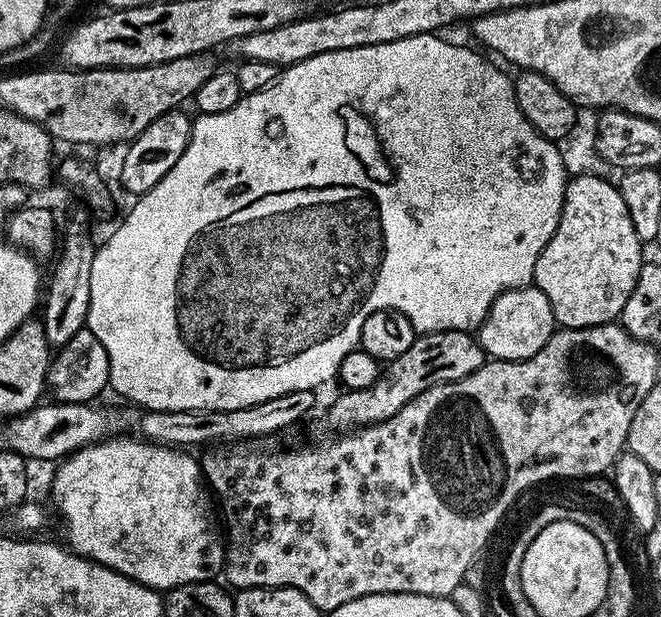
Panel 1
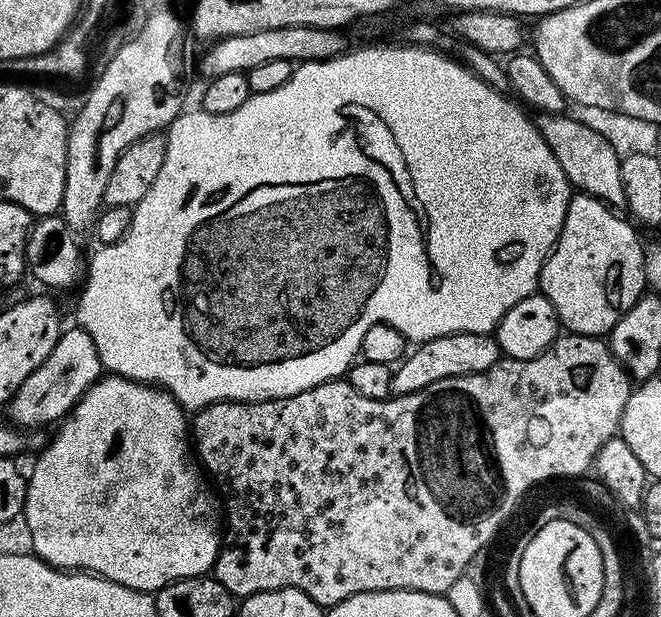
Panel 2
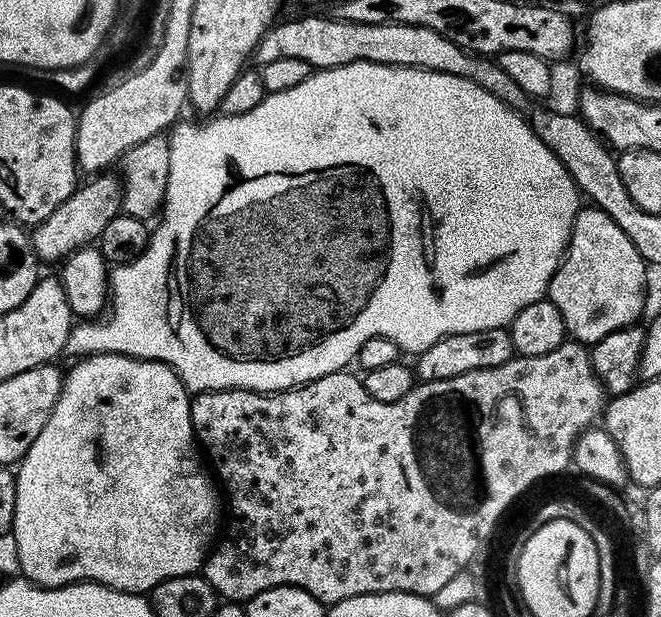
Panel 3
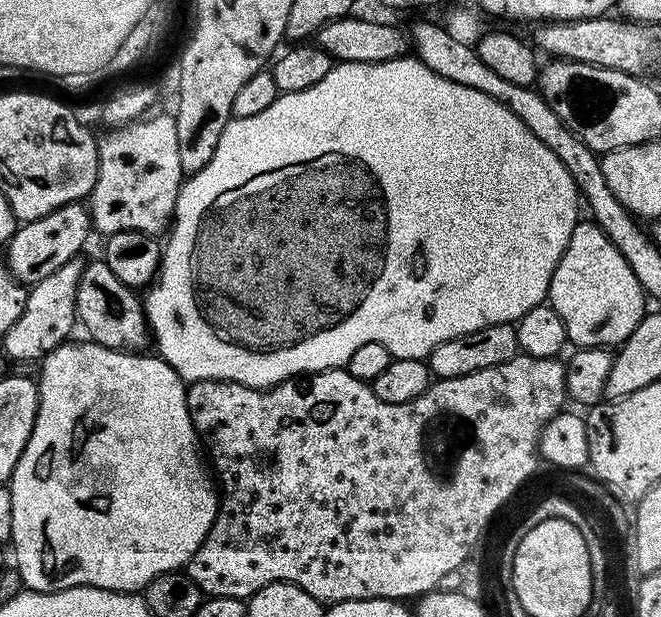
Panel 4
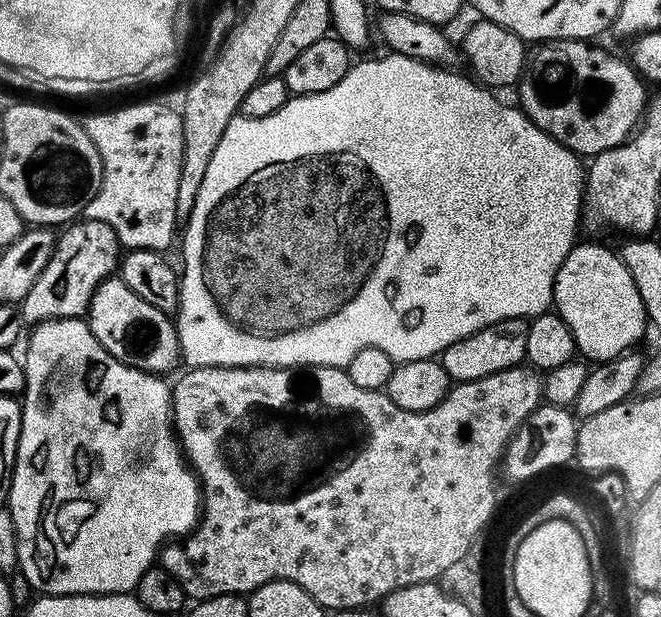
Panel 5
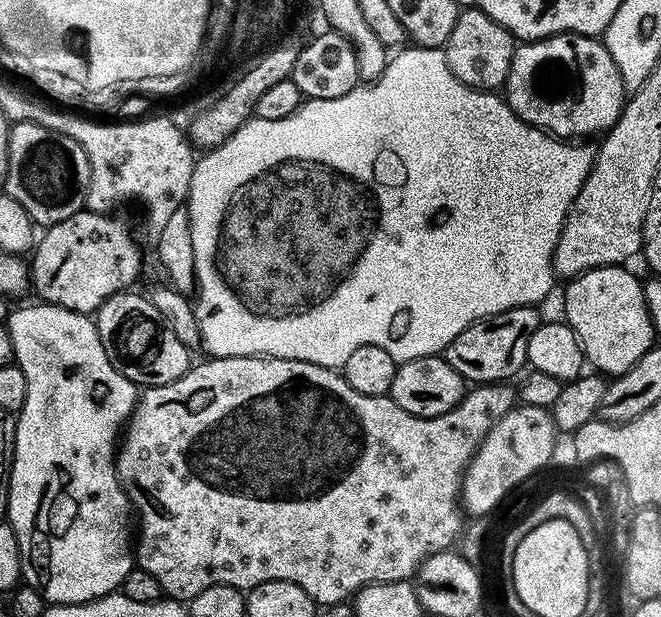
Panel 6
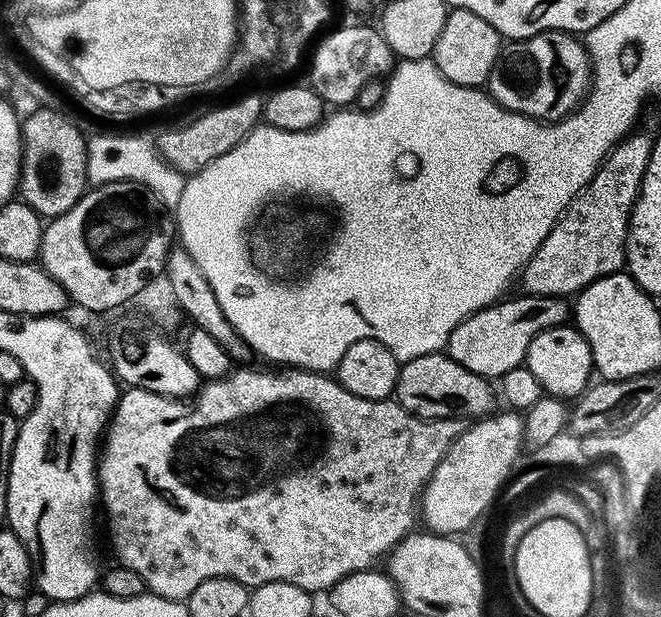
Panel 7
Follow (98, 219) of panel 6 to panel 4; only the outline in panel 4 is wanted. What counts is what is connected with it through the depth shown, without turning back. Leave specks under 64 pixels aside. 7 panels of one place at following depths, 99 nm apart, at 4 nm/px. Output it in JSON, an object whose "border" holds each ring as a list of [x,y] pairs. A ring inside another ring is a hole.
{"border":[[[80,258],[66,262],[66,266],[58,266],[58,270],[50,274],[50,278],[42,278],[42,282],[28,288],[26,310],[22,310],[22,318],[18,318],[18,322],[14,322],[14,326],[10,326],[8,333],[2,337],[2,352],[9,361],[39,361],[71,337],[68,335],[71,334],[72,327],[77,327],[78,324],[76,287],[84,272],[84,265],[85,261]]]}

